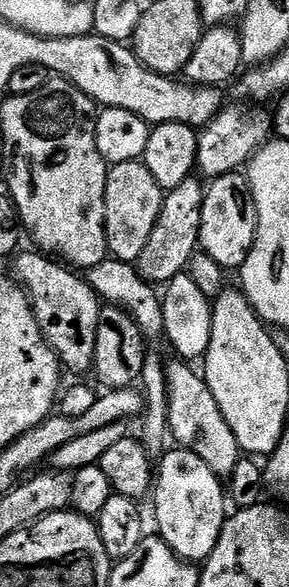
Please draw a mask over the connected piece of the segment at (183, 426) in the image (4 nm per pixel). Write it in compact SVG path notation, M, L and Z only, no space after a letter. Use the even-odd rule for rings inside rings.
M173 359L173 362L170 360L166 364L168 434L178 448L196 453L220 479L230 478L241 458L237 439L222 416L208 383L202 374L196 370L194 372L190 367L188 362L180 359Z

